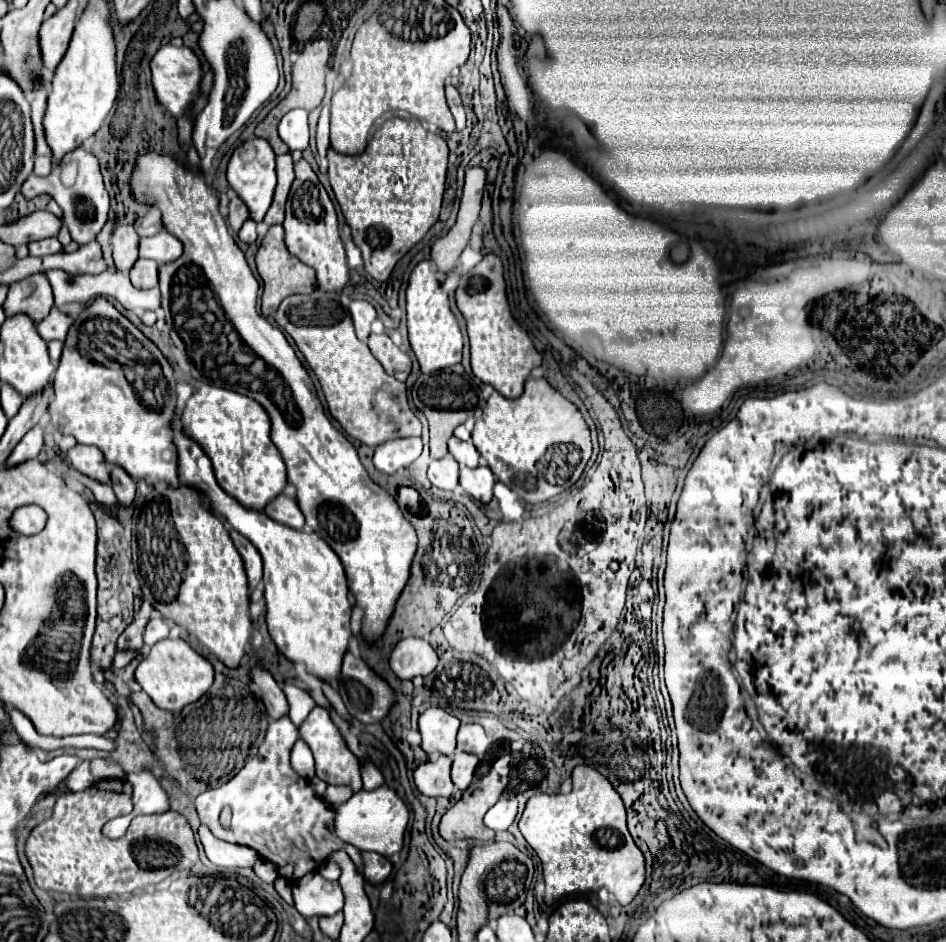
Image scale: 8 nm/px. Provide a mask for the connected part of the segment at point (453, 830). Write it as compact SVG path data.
M490 771L488 775L476 779L470 789L466 789L466 793L462 795L462 799L444 813L442 821L440 821L440 835L444 839L476 839L476 841L492 841L494 839L494 831L488 829L484 823L482 823L482 817L484 813L498 801L498 797L502 795L502 791L508 787L508 777L500 777L496 775L494 771Z

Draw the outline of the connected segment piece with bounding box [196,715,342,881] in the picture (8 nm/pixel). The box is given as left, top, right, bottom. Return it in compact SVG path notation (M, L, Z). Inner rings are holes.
M288 715L272 721L268 725L266 739L258 749L258 757L226 785L204 791L196 797L198 817L214 837L254 847L258 855L272 861L278 867L278 873L288 881L296 881L318 869L326 861L328 853L342 849L342 841L336 839L326 825L332 817L332 809L318 799L310 783L290 767L290 749L296 739L298 729ZM224 805L232 807L230 829L224 829L218 823L218 815Z

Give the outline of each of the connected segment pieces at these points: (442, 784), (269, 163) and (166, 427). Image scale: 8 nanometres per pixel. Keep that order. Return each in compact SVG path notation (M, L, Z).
M446 755L422 763L414 771L418 791L426 797L450 797L454 793L454 785L450 781L450 763L452 759Z
M252 137L234 149L228 163L228 183L238 193L238 197L242 197L242 201L248 205L250 217L254 221L262 221L272 203L272 195L276 189L276 161L274 159L276 159L276 153L270 147L270 143L266 139Z
M82 321L70 327L68 337L64 341L62 349L62 359L54 375L54 399L50 403L50 425L46 431L58 431L62 435L72 435L76 437L78 443L84 445L96 445L108 463L120 465L130 473L134 479L148 479L148 483L156 481L166 481L172 487L178 487L178 457L176 457L176 447L172 445L172 433L170 433L170 419L174 417L176 411L176 393L174 387L168 387L162 395L162 409L142 409L142 401L134 397L134 387L126 379L126 371L122 369L120 363L104 363L100 361L104 353L102 349L102 337L98 337L98 331L92 327L82 327L90 325L92 321Z

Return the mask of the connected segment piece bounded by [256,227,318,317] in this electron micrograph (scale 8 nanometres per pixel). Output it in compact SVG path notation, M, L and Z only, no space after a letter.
M270 227L266 237L262 239L262 245L260 245L258 255L256 255L256 269L264 281L264 293L262 293L262 315L264 317L274 317L278 311L278 305L282 303L284 297L294 295L294 293L314 293L318 287L314 269L304 265L298 257L294 257L286 249L282 227Z

